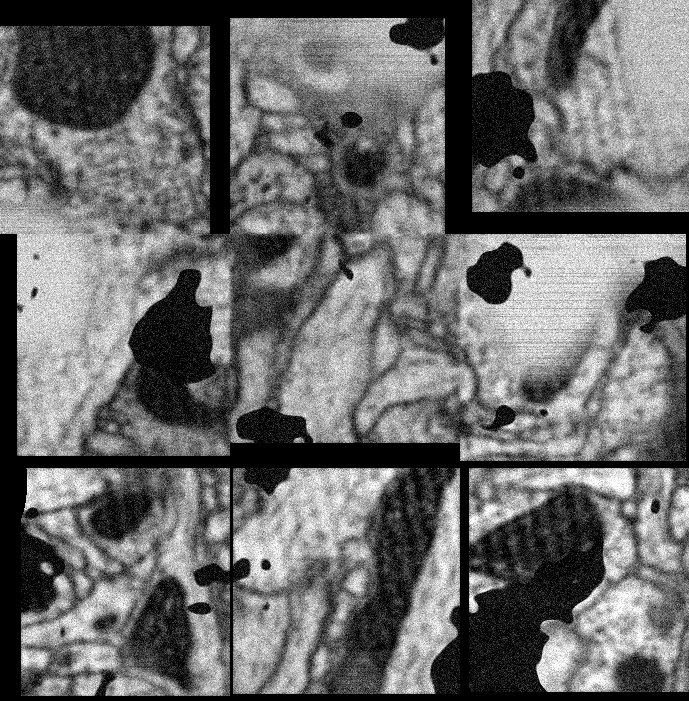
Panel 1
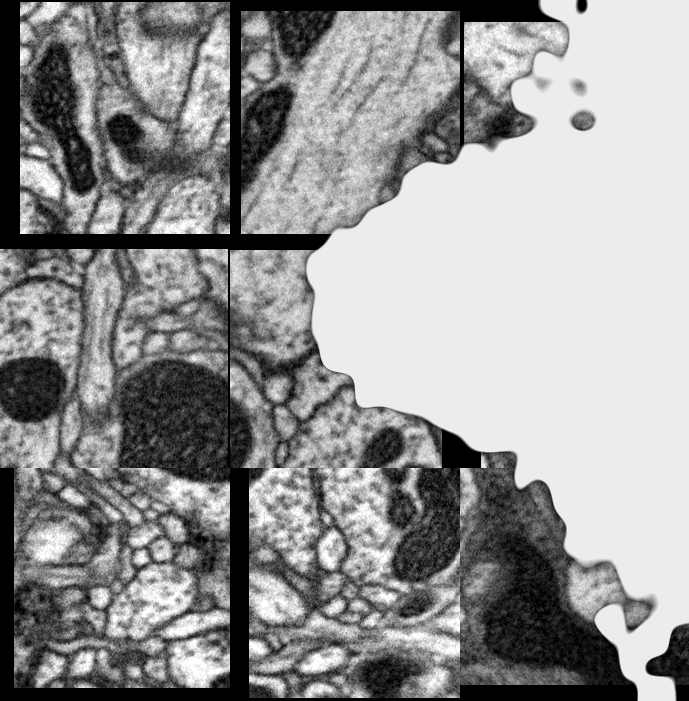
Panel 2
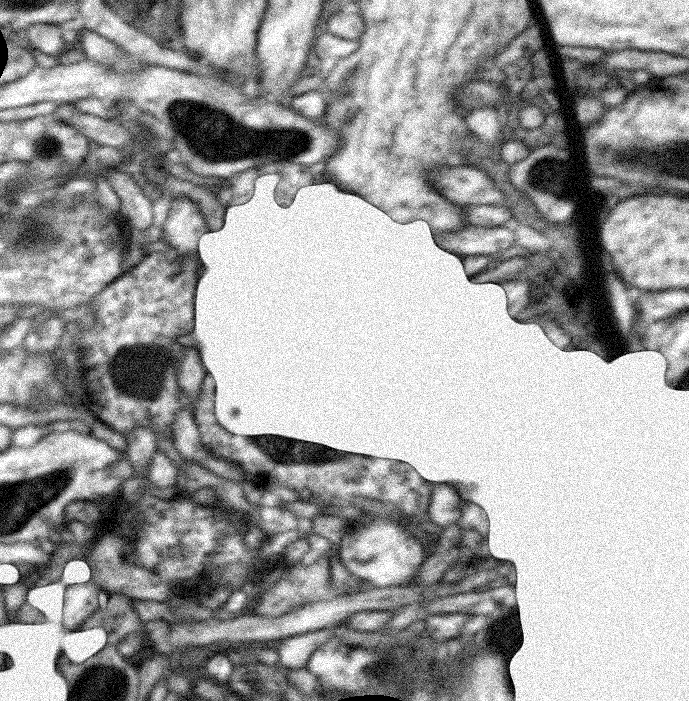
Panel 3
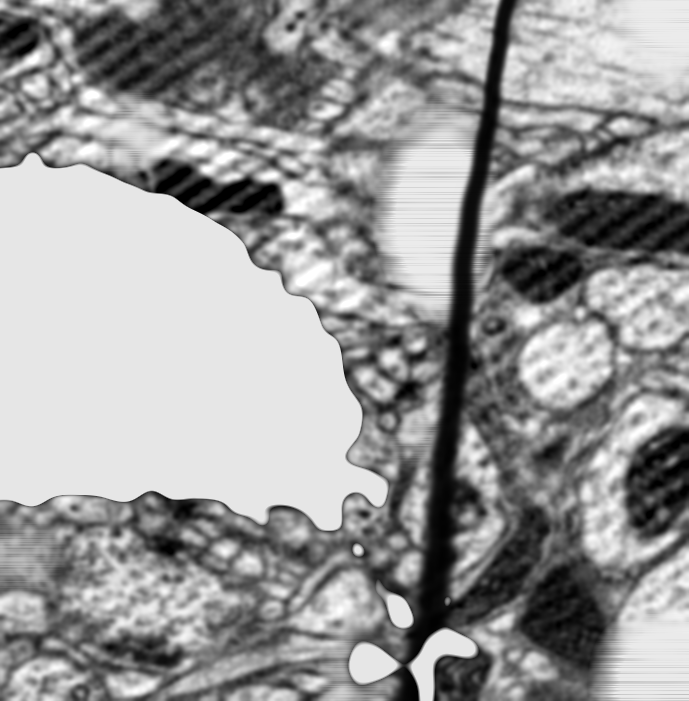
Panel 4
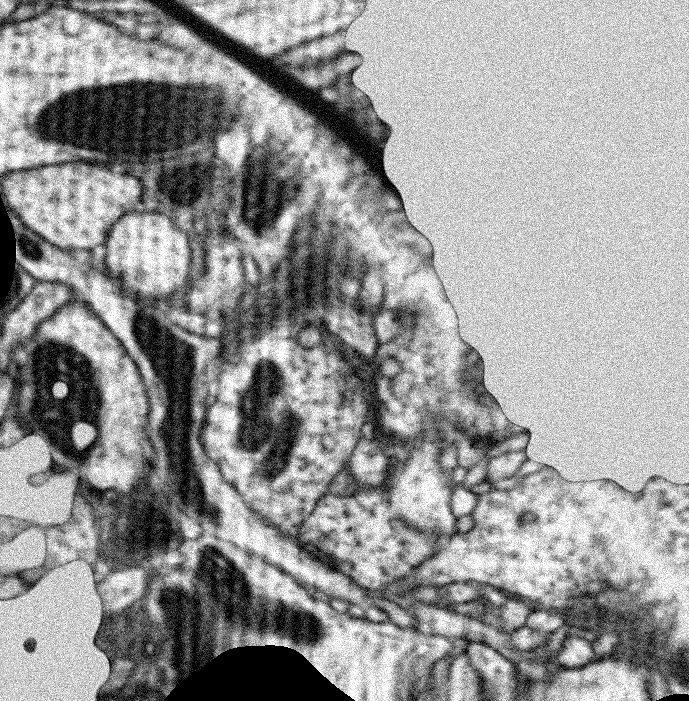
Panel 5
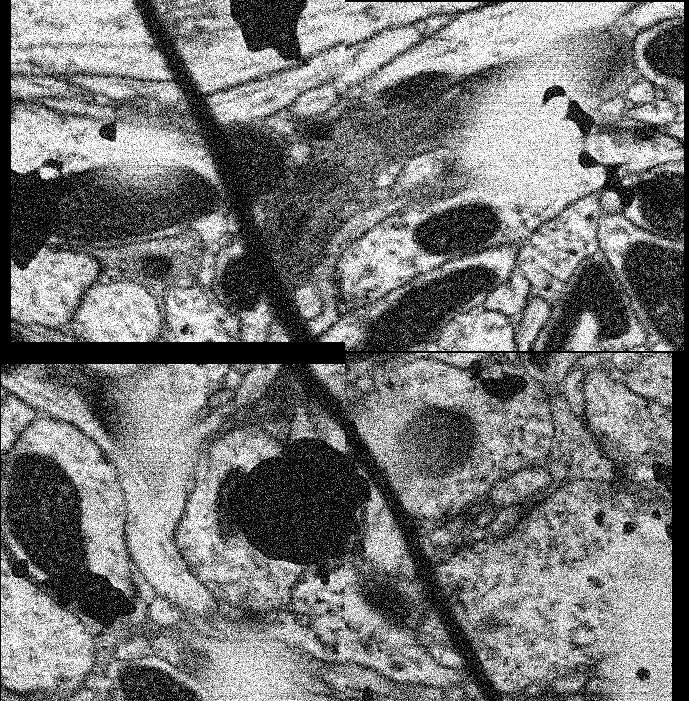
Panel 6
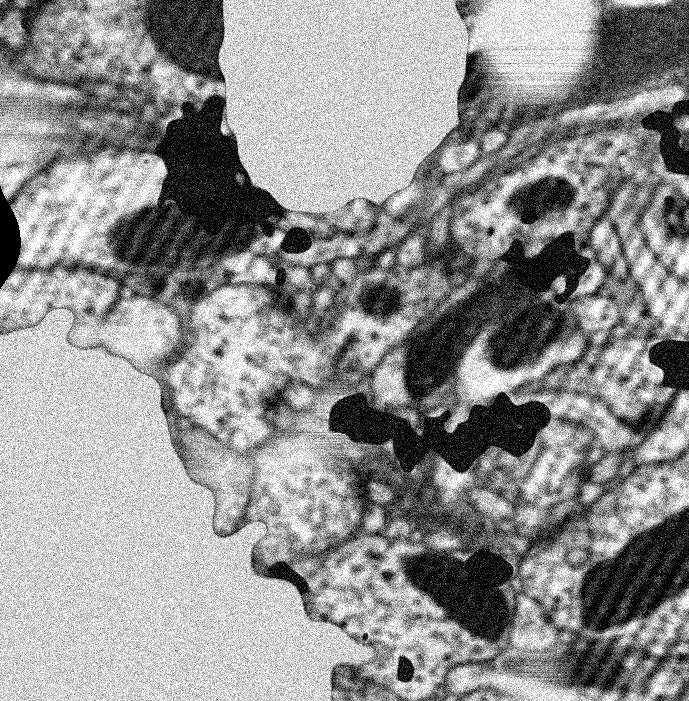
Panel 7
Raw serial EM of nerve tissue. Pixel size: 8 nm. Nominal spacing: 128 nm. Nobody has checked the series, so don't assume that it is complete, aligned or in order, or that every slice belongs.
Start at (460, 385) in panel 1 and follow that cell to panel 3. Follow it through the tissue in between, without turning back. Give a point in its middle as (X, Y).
(446, 508)

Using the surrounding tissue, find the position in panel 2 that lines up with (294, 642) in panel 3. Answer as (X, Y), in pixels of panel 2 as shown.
(154, 646)

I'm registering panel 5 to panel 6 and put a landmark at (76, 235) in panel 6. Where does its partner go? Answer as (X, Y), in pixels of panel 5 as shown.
(115, 148)

